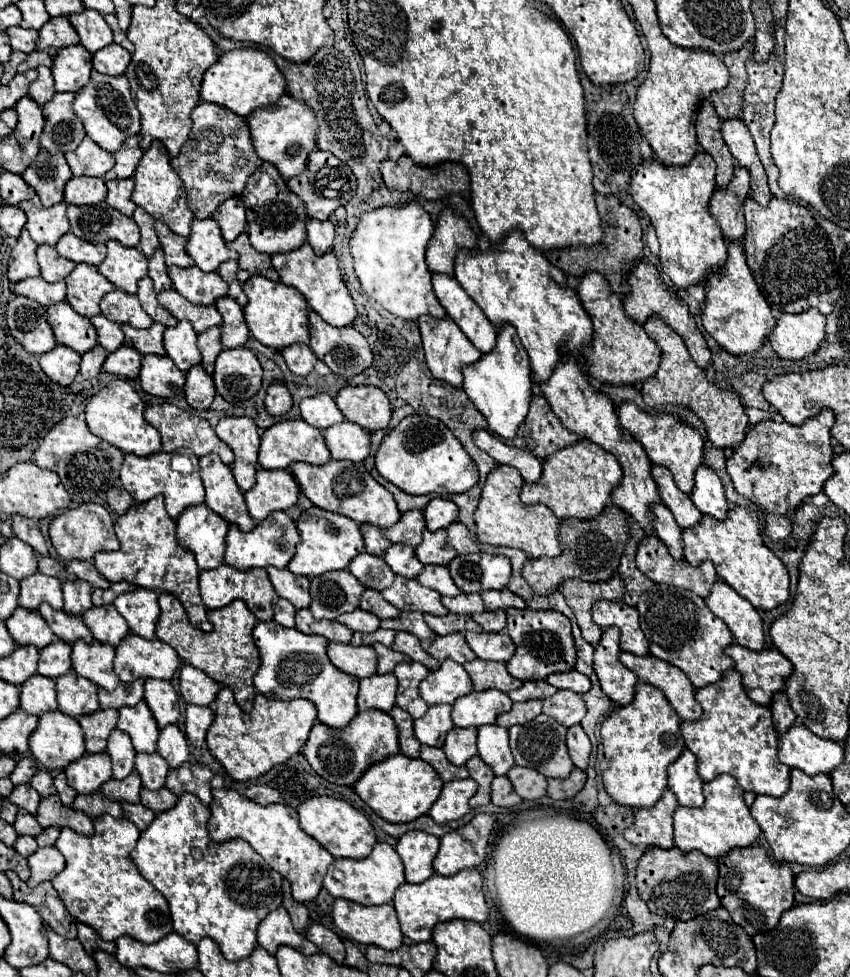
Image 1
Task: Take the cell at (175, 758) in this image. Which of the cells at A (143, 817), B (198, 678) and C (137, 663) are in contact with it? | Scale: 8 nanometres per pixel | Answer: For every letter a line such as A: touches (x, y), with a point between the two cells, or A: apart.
A: apart
B: apart
C: apart

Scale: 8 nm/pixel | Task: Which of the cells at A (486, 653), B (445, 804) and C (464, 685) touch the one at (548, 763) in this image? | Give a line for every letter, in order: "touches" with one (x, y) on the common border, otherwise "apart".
A: apart
B: apart
C: apart

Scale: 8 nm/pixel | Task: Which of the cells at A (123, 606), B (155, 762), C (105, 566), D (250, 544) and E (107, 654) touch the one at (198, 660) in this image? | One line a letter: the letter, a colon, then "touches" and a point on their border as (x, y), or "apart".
A: touches (158, 614)
B: apart
C: touches (186, 613)
D: apart
E: apart

